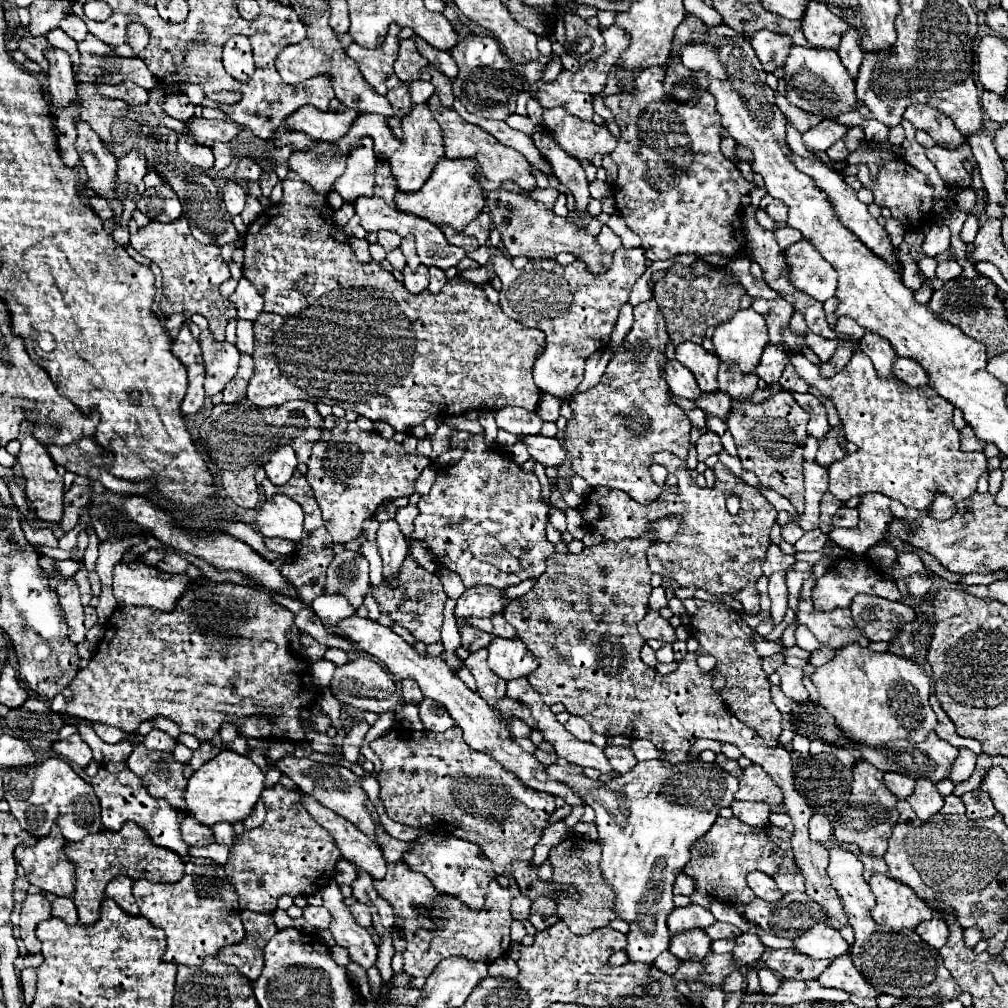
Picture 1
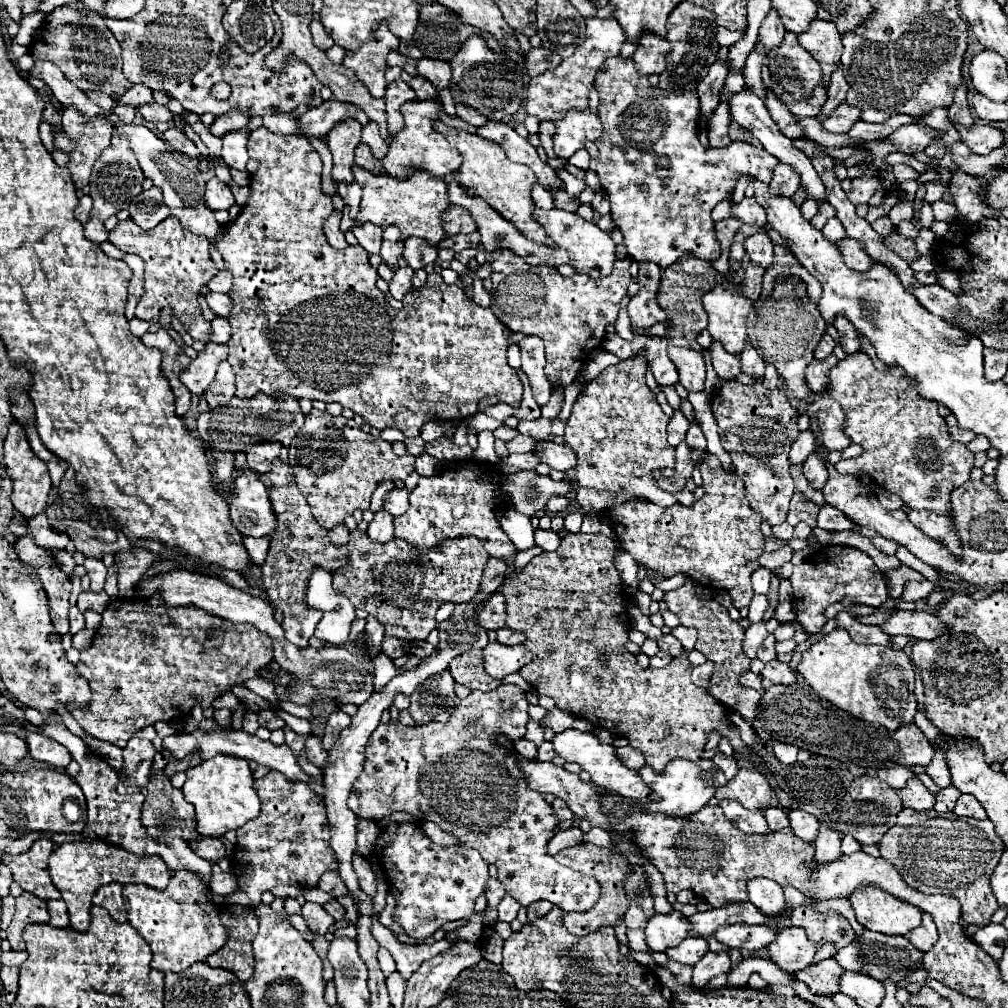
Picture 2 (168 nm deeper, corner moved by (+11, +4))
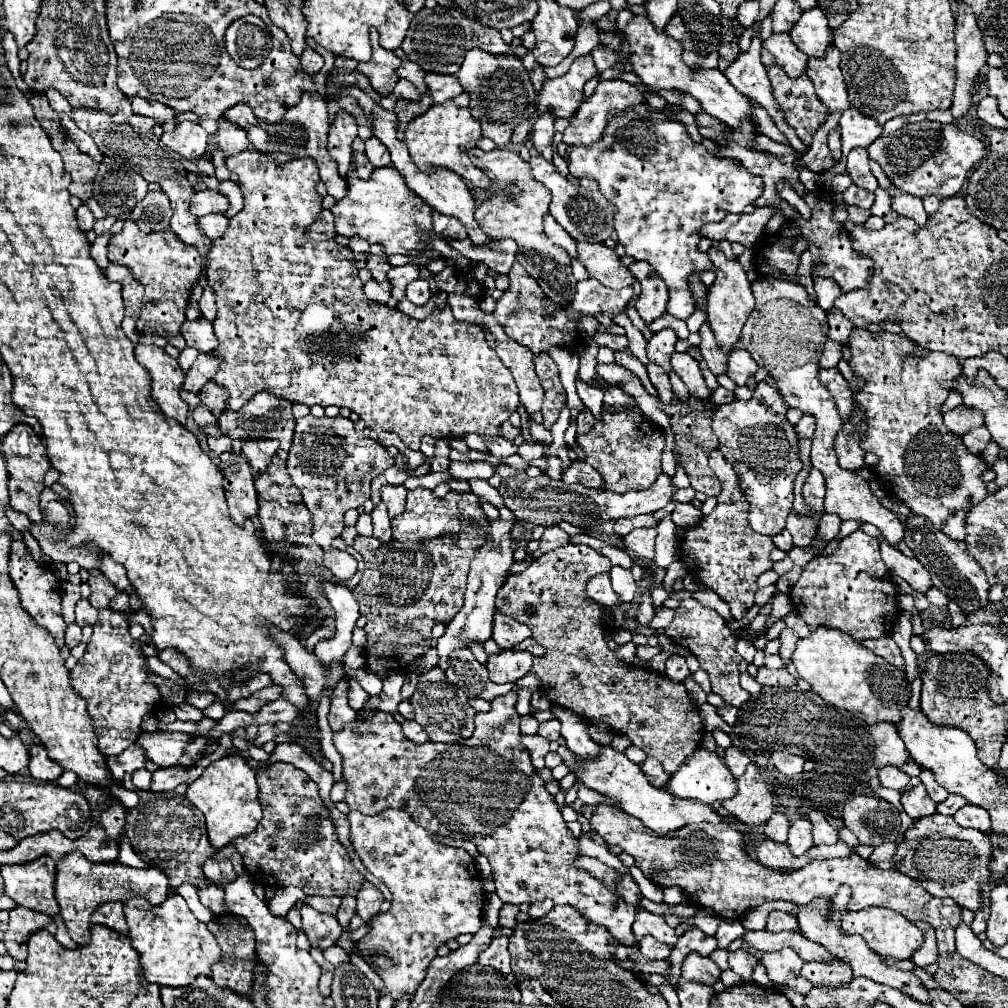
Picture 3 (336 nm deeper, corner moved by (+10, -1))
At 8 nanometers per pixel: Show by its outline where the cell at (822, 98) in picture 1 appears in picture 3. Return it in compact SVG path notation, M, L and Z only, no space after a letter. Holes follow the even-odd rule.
M789 33L771 35L767 41L763 41L763 47L775 57L777 65L779 65L789 77L805 75L807 55L801 53L801 51L795 47L795 43L791 41Z

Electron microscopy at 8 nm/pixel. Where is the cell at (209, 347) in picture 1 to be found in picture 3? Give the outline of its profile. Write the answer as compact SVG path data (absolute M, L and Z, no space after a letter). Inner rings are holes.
M201 353L195 363L191 365L191 369L185 373L185 383L183 389L189 393L197 393L219 369L219 361L215 357L211 357L209 353Z

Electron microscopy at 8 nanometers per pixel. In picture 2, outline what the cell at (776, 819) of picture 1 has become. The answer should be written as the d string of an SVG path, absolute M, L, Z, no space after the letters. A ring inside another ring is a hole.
M770 806L764 810L764 818L770 826L770 830L782 830L788 826L788 812L780 806Z

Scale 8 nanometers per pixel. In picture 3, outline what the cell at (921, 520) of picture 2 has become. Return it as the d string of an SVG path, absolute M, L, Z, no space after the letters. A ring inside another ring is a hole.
M911 515L905 521L905 543L915 553L915 557L921 561L921 565L931 573L933 585L951 597L965 613L975 613L983 607L987 607L989 601L989 589L987 577L983 569L975 563L975 559L967 553L967 545L963 541L953 541L947 535L943 535L931 521L919 515Z

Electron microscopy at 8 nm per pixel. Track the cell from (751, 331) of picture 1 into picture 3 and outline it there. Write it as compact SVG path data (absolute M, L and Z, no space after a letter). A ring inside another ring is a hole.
M709 247L707 255L711 257L711 263L715 267L715 283L709 289L709 297L707 297L707 323L713 329L715 341L721 347L721 351L725 355L731 353L731 349L735 347L735 343L741 337L741 329L747 321L747 317L751 315L753 307L755 307L755 299L751 293L751 283L747 281L747 273L745 269L739 265L737 259L727 259L717 247Z

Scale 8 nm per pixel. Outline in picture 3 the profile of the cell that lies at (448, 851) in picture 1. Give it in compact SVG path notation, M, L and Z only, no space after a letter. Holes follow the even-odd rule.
M385 809L371 817L351 811L347 819L351 823L351 845L361 863L375 877L379 875L391 891L391 909L371 919L371 929L357 941L357 949L383 979L379 997L389 993L395 1005L403 997L411 999L415 995L443 943L481 927L485 891L479 873L475 877L475 861L469 853L435 841L407 811Z

